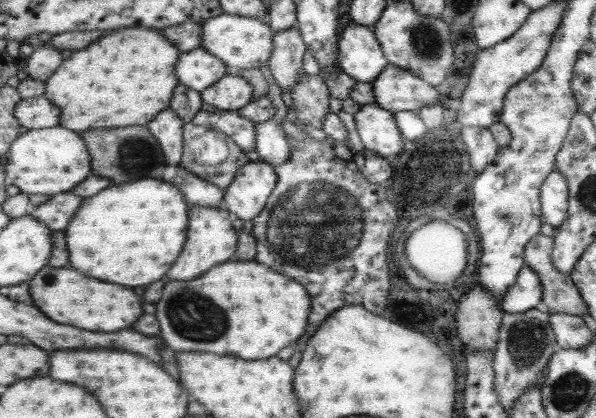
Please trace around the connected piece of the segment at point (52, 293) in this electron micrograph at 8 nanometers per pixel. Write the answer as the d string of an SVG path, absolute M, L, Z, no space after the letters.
M49 265L43 267L29 281L29 292L35 305L57 323L67 323L75 327L85 327L87 331L117 331L131 327L143 315L141 297L131 287L121 287L115 283L105 283L87 277L71 267L57 269Z

